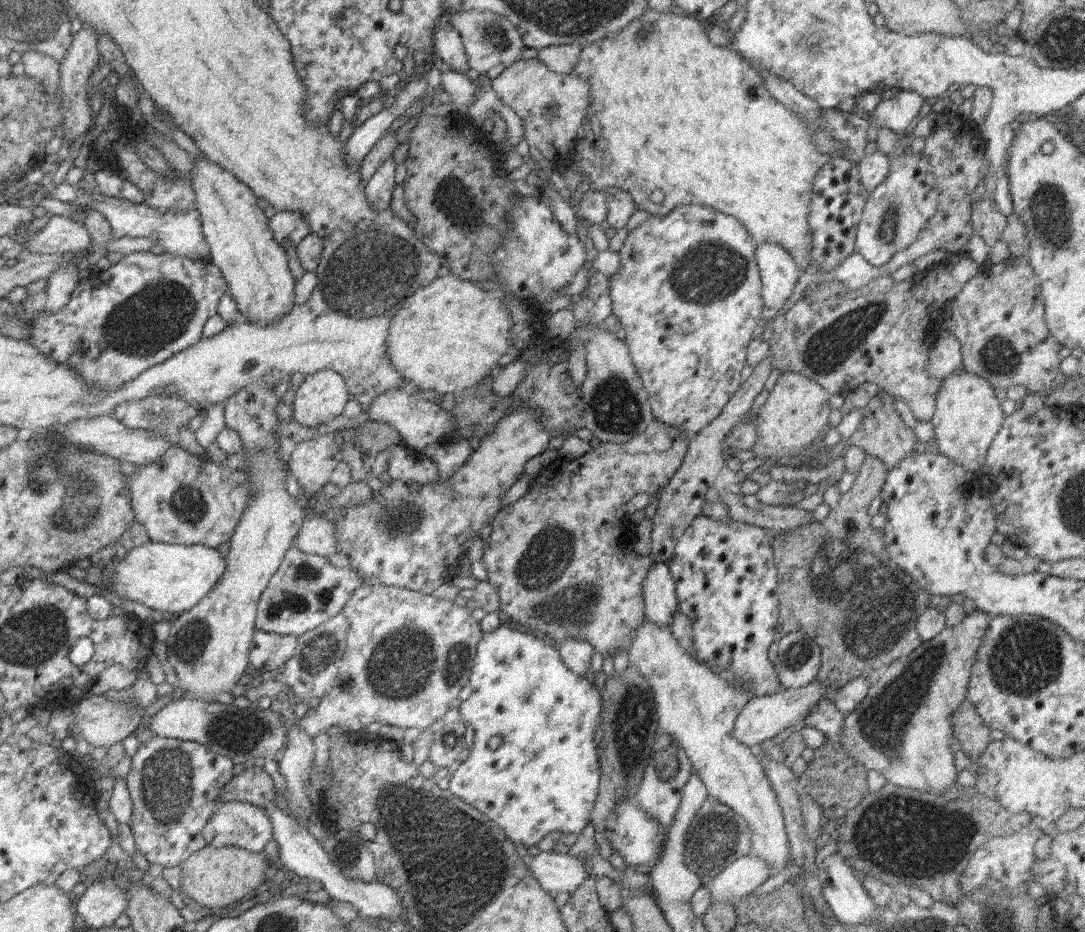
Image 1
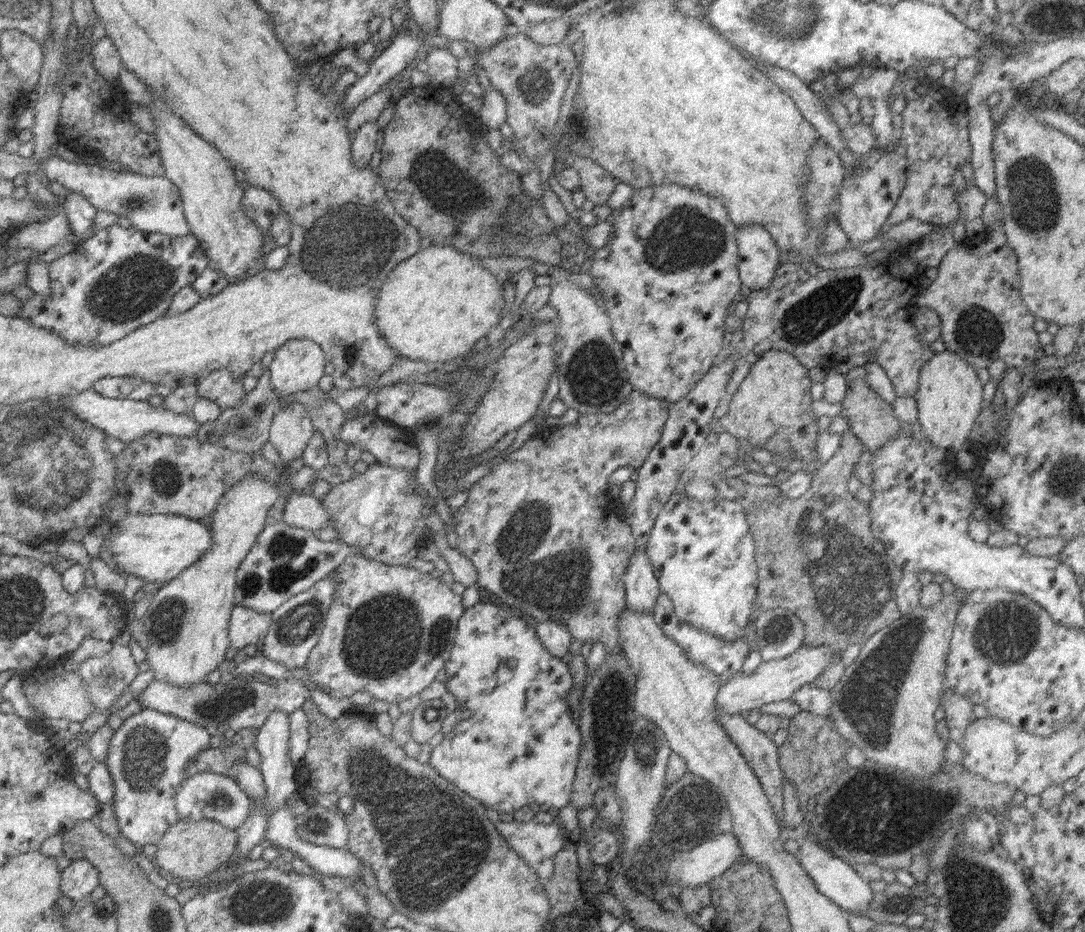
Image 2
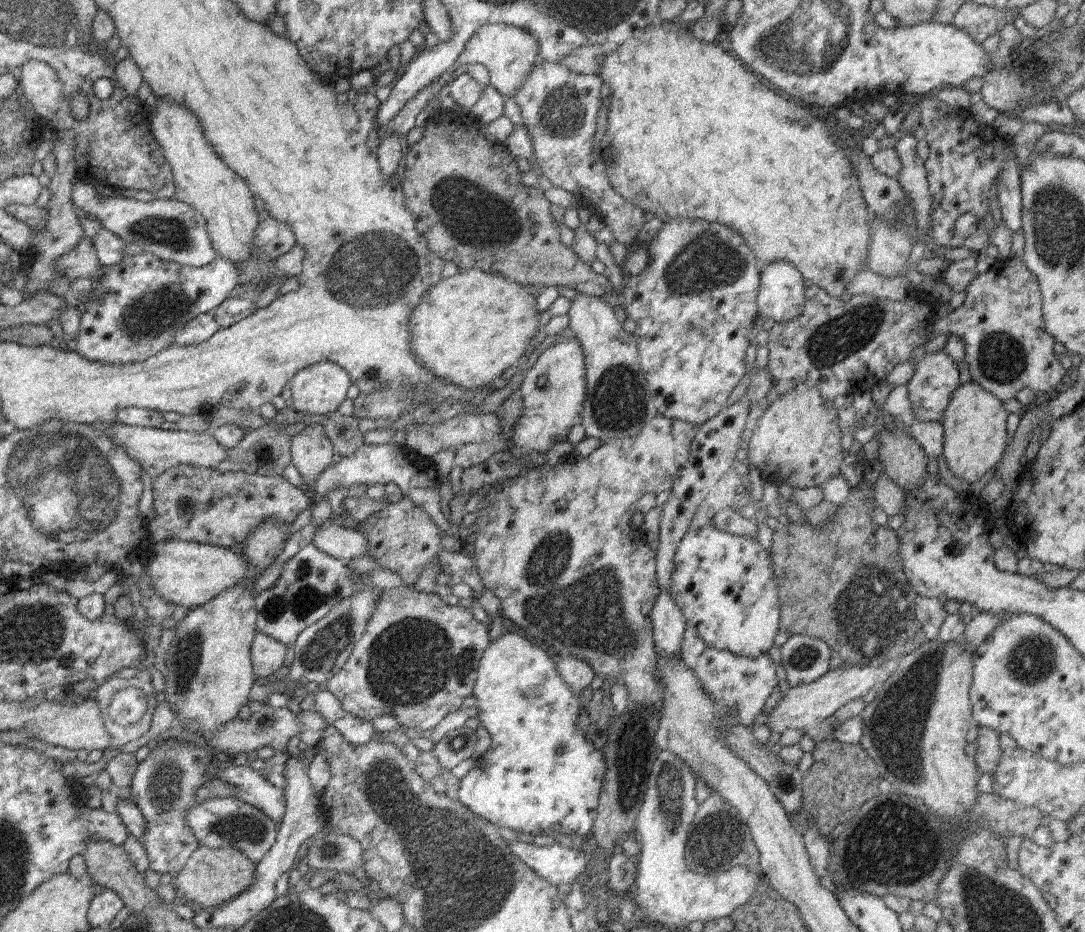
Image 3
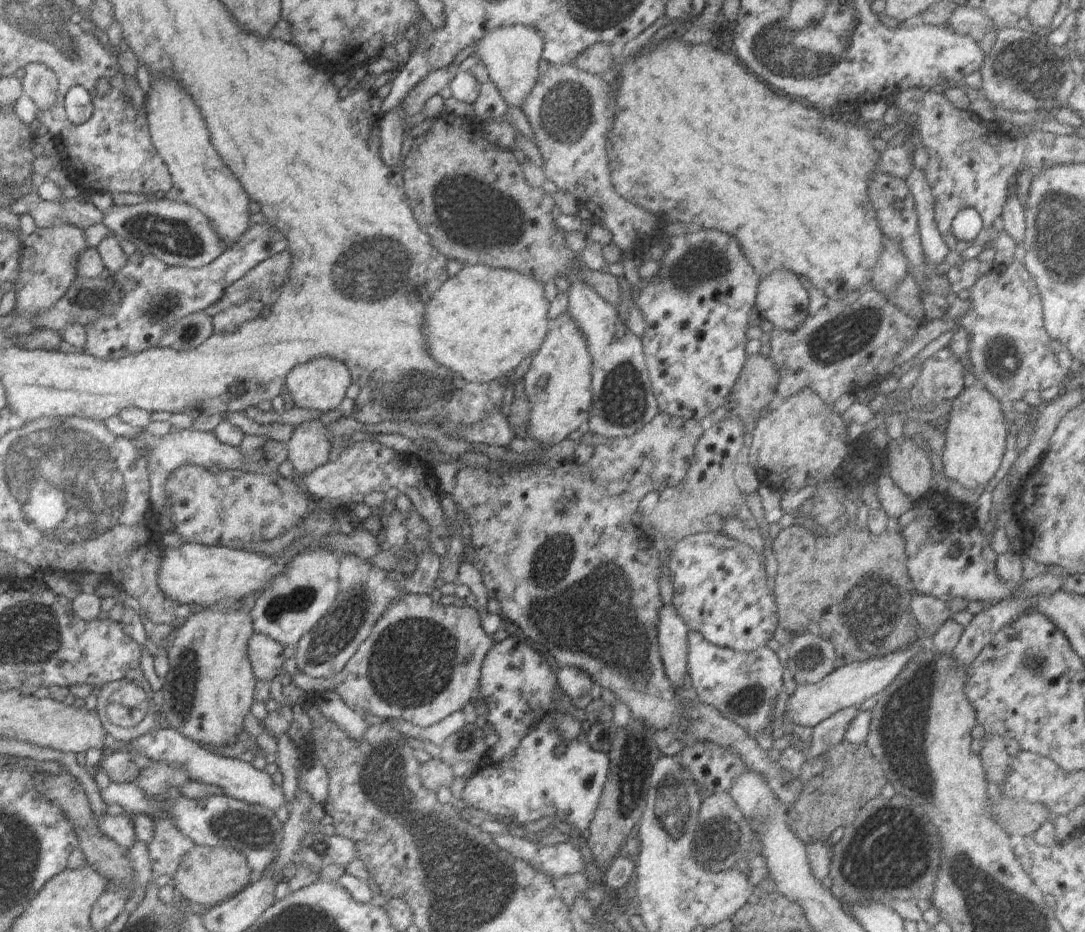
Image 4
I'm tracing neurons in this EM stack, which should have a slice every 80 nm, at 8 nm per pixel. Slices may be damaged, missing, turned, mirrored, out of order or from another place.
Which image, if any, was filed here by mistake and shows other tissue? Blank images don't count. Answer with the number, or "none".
none

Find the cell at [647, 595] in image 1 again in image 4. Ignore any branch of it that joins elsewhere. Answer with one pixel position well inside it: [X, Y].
[672, 632]

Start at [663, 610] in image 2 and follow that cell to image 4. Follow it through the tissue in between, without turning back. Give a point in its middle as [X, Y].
[743, 687]

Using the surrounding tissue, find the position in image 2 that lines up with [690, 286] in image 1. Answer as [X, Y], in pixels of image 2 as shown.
[668, 259]

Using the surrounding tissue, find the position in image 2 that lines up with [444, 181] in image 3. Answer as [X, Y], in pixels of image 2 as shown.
[422, 154]

